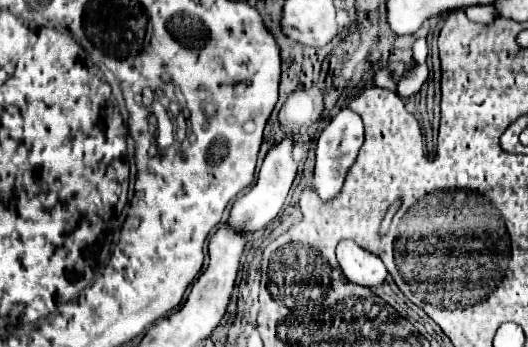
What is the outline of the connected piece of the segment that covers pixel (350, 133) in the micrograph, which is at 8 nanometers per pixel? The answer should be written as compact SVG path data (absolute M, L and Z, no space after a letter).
M341 108L333 116L329 126L321 132L319 142L317 142L317 164L315 164L313 186L315 186L317 194L319 194L319 198L329 200L329 198L339 194L339 190L343 186L343 180L347 176L347 170L355 162L357 152L359 152L361 146L363 146L363 122L361 122L359 114L355 114L349 108Z

